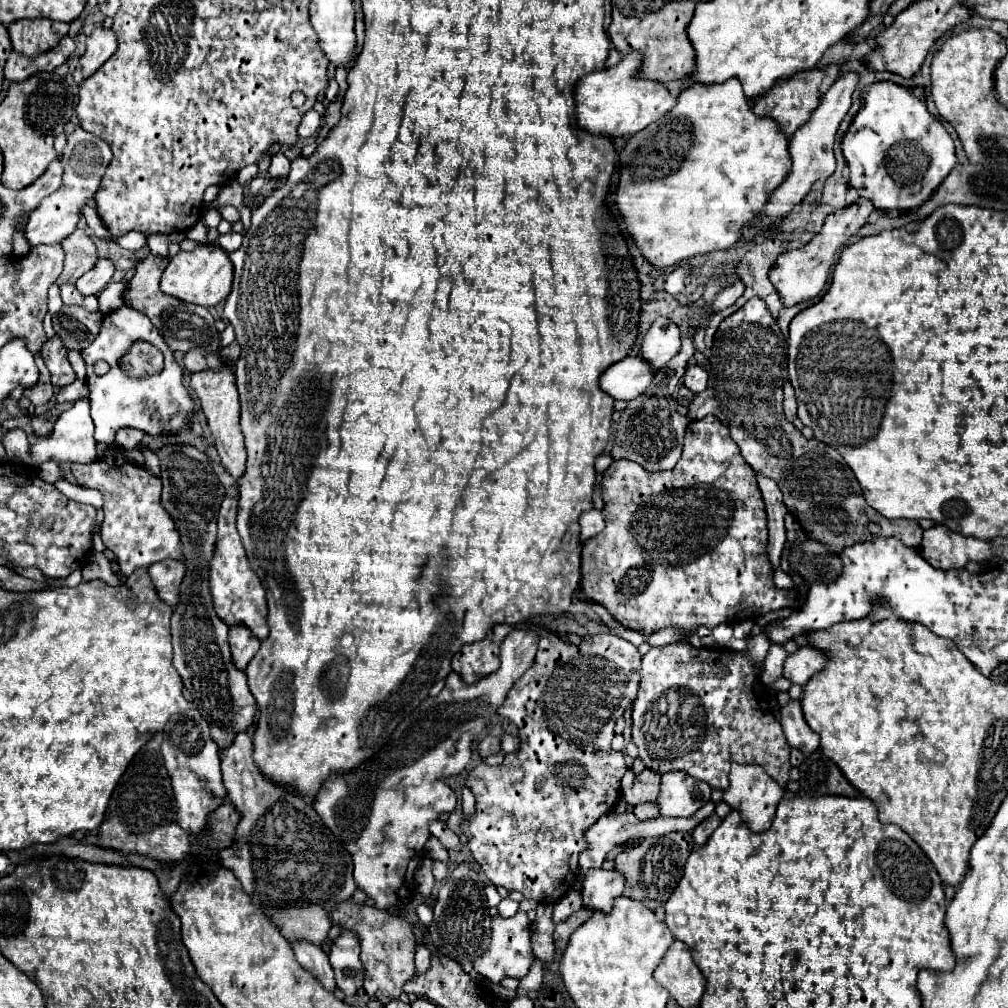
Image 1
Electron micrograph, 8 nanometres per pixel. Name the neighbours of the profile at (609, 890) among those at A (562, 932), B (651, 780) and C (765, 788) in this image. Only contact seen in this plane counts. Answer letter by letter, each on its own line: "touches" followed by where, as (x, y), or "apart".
A: touches (587, 909)
B: apart
C: apart

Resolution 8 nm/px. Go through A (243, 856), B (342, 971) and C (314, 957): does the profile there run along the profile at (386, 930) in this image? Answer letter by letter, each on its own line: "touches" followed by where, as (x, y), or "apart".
A: touches (334, 907)
B: touches (359, 953)
C: apart

